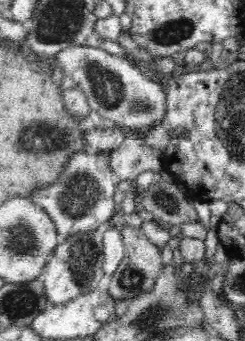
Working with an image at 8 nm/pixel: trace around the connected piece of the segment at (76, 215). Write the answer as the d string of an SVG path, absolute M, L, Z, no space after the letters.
M81 151L71 157L69 165L53 186L35 191L31 199L51 217L58 232L57 241L63 243L72 236L97 230L102 224L117 222L118 207L113 199L116 187L109 154Z

